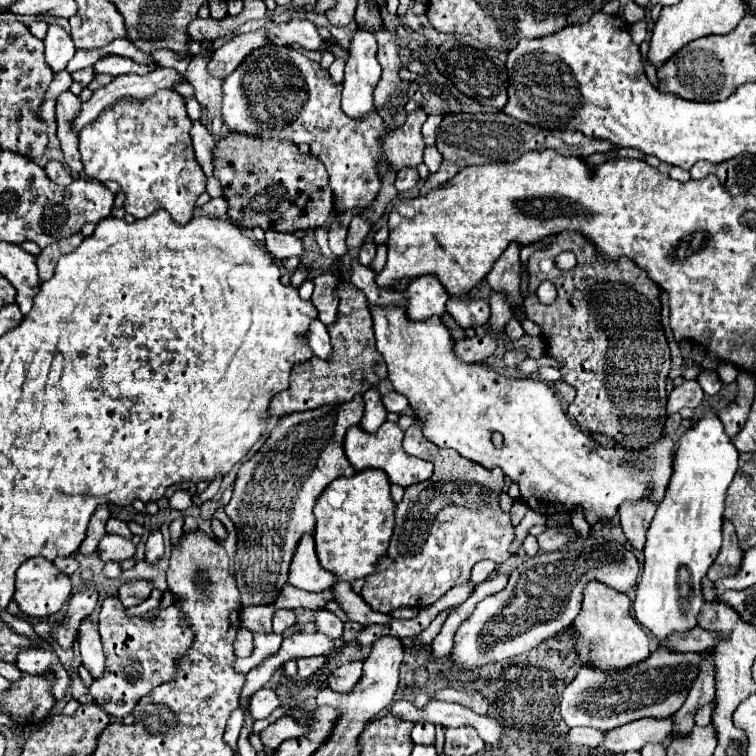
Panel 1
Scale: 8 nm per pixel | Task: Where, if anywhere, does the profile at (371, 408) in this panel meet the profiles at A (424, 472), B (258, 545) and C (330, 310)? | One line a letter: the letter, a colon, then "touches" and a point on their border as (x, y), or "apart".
A: touches (371, 431)
B: touches (363, 409)
C: apart

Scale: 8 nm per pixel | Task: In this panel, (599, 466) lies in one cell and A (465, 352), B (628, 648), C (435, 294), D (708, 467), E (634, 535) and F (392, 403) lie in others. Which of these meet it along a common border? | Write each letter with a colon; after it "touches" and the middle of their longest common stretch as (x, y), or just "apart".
A: touches (460, 358)
B: apart
C: touches (417, 319)
D: touches (670, 474)
E: touches (636, 499)
F: touches (404, 395)

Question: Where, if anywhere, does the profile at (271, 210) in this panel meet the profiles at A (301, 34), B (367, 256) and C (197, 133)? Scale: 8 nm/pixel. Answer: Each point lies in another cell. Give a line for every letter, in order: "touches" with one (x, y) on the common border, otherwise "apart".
A: apart
B: apart
C: touches (213, 159)

